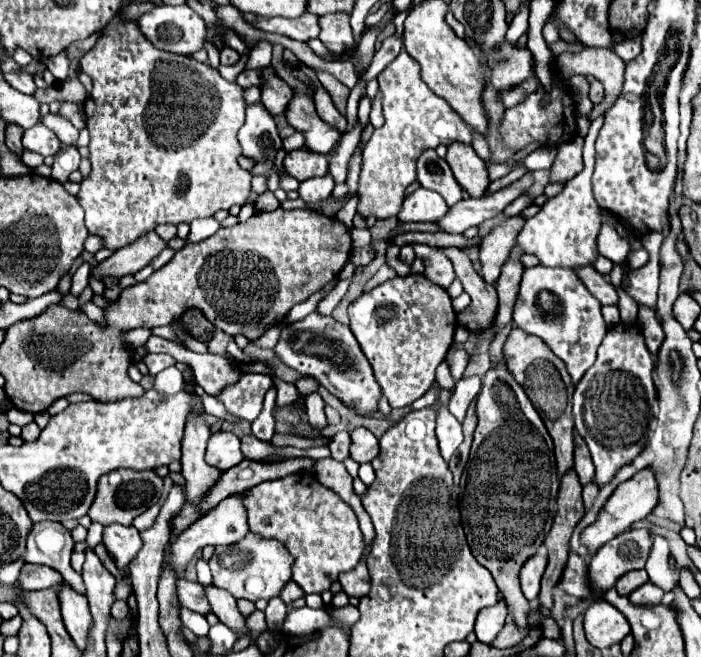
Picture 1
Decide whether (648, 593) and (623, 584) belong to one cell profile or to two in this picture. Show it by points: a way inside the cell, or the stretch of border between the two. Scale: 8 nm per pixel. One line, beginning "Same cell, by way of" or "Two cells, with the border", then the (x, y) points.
Two cells, with the border (628, 597), (629, 594), (631, 594), (631, 592), (634, 592), (635, 590), (637, 590), (637, 588), (640, 588), (643, 584), (646, 584), (650, 581)

